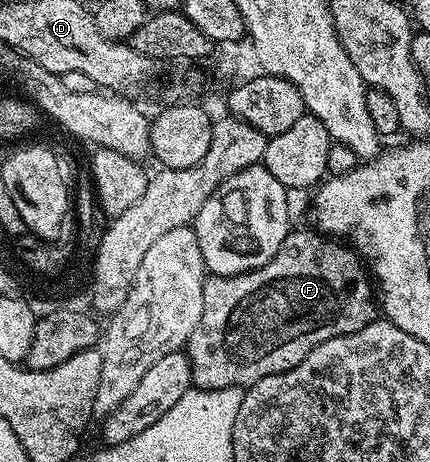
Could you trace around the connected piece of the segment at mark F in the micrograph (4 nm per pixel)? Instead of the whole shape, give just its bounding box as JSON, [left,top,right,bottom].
[185,228,377,390]

